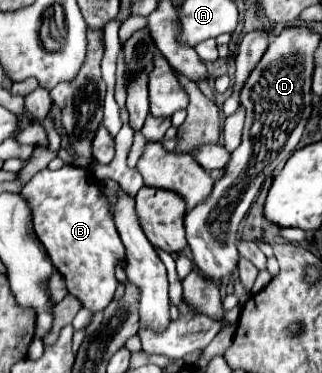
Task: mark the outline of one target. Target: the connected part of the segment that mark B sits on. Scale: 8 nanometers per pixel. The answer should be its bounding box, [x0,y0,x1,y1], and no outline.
[20,163,124,315]

